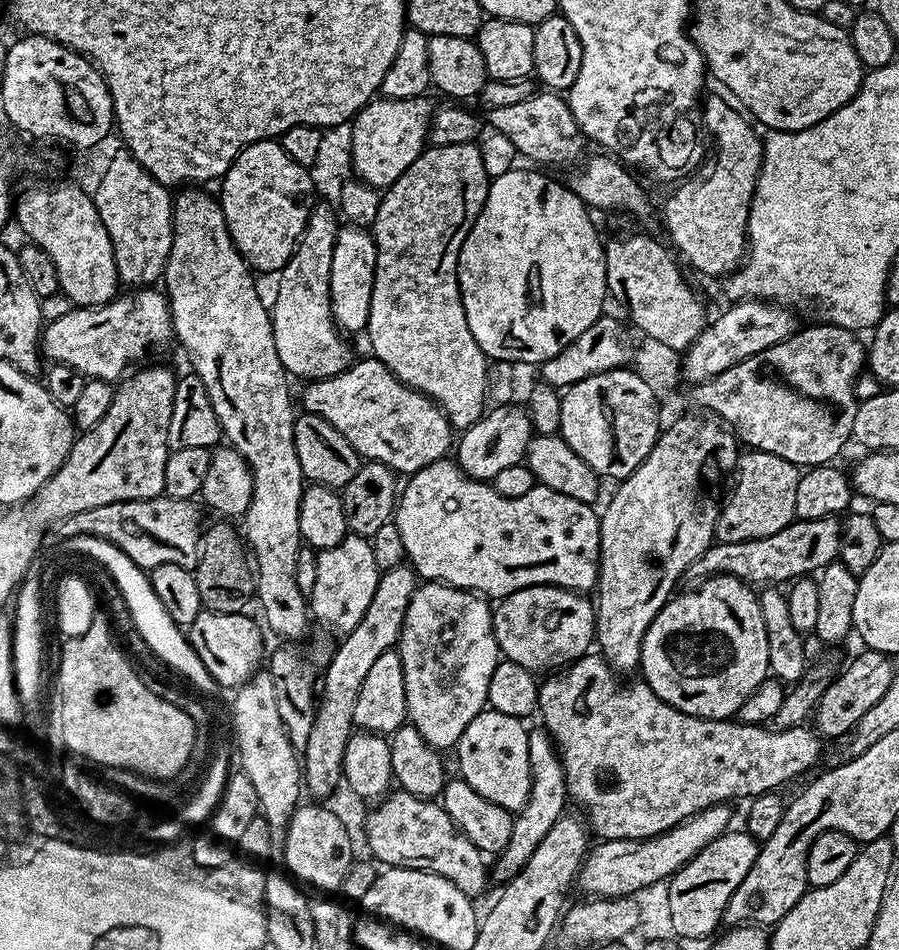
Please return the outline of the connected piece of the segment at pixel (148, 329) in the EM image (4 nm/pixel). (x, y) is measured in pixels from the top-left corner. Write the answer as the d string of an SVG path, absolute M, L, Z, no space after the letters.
M152 286L137 287L104 305L73 307L57 321L47 321L42 333L43 355L49 356L52 364L74 366L86 378L109 382L119 381L133 366L147 361L147 356L164 358L160 356L166 355L172 344L174 348L172 306L163 291L155 290Z

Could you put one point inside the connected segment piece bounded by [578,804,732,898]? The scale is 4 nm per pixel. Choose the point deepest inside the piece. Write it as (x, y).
(616, 868)

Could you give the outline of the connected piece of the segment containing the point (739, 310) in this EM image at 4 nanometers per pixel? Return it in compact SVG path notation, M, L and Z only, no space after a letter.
M743 300L728 307L713 324L712 321L705 323L702 334L698 334L698 338L694 338L694 342L683 353L682 376L685 381L688 379L689 385L714 378L722 374L722 370L782 342L797 327L793 316L795 313L785 305L763 300Z

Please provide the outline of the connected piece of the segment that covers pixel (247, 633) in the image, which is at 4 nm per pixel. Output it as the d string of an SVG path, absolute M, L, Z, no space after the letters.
M202 610L198 618L194 618L194 622L186 628L188 642L206 666L208 673L214 677L217 685L224 687L225 684L229 690L246 683L261 667L260 655L264 652L264 640L260 637L261 625L256 625L246 615L243 611L214 613Z

